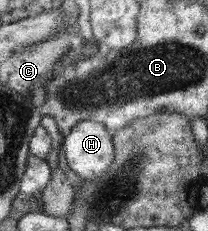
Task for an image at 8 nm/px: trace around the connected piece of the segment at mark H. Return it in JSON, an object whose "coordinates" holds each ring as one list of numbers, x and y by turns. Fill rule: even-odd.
{"coordinates":[[80,120,64,137,63,149,68,167,85,181,101,176,116,155,114,134,94,120]]}

